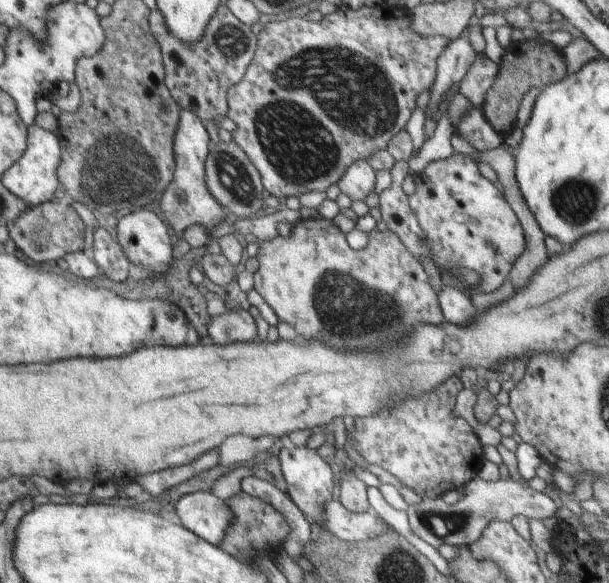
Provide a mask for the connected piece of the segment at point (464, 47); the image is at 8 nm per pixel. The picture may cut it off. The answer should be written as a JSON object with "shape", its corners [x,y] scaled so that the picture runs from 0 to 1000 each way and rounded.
{"shape":[[[768,51],[760,53],[757,62],[752,62],[745,70],[739,70],[739,75],[732,75],[732,86],[718,103],[718,130],[713,130],[706,170],[696,189],[696,192],[703,192],[703,199],[714,211],[722,172],[729,172],[739,148],[745,148],[750,141],[755,142],[755,137],[765,129],[768,117],[778,106],[782,93],[777,91],[765,55]]]}

